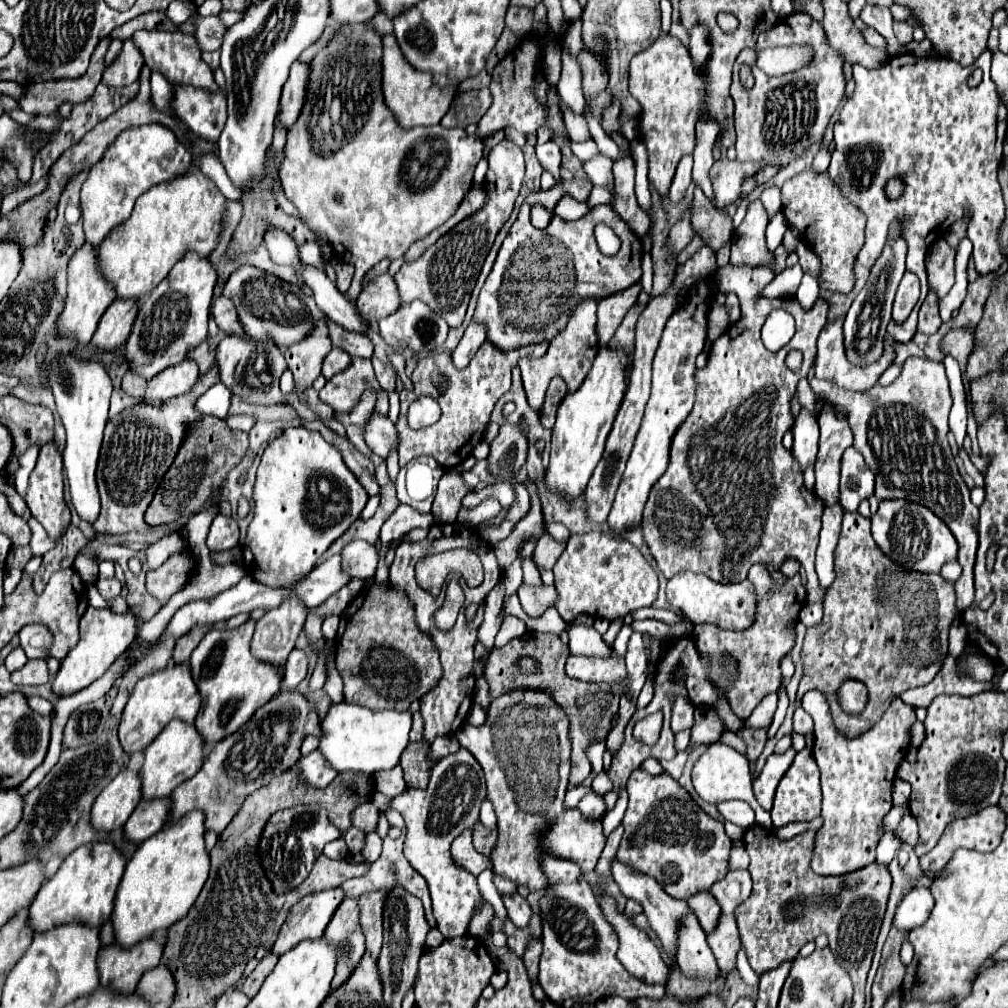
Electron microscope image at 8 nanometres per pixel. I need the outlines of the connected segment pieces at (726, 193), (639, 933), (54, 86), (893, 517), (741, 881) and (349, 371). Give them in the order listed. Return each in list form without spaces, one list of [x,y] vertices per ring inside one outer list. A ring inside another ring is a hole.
[[[740,161],[712,165],[710,179],[716,193],[716,207],[722,209],[722,205],[738,201],[742,195],[742,181],[748,177],[754,177],[762,169],[764,165],[750,165],[750,163],[740,163]]]
[[[602,893],[598,897],[598,903],[600,903],[600,909],[602,909],[606,921],[610,921],[610,927],[614,929],[614,933],[618,933],[618,961],[622,961],[622,967],[626,967],[626,971],[630,975],[638,977],[644,983],[666,983],[668,967],[664,965],[656,943],[642,929],[638,929],[630,921],[630,917],[626,917],[622,911],[618,911],[618,905],[616,905],[616,901],[610,895]]]
[[[110,39],[100,41],[98,49],[92,55],[92,63],[90,63],[86,75],[82,75],[78,79],[54,79],[54,81],[28,83],[24,97],[18,101],[20,109],[26,113],[50,115],[66,101],[70,101],[74,105],[86,101],[102,79],[104,55],[106,55],[108,43],[110,43]]]
[[[880,501],[878,511],[872,519],[872,537],[878,543],[878,547],[898,565],[920,571],[920,573],[940,573],[940,567],[946,561],[956,559],[958,555],[958,543],[954,541],[954,535],[946,527],[940,517],[936,517],[928,507],[910,503],[910,501]]]
[[[730,871],[722,881],[718,881],[710,893],[718,899],[720,907],[722,907],[722,913],[730,915],[734,913],[734,909],[746,901],[750,897],[750,891],[752,891],[752,879],[750,879],[750,873],[748,871]]]
[[[354,357],[342,373],[336,373],[320,389],[320,397],[334,411],[350,411],[358,403],[360,395],[371,387],[376,392],[384,391],[374,377],[372,363],[368,359]]]

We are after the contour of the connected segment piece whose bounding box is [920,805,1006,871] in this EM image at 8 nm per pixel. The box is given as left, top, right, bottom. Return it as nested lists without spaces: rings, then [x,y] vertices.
[[[998,805],[984,809],[984,811],[976,813],[974,817],[966,817],[966,819],[952,821],[952,823],[944,829],[944,833],[942,833],[940,841],[936,843],[936,847],[934,847],[932,851],[928,851],[928,853],[920,859],[920,869],[922,869],[922,871],[928,871],[928,869],[940,871],[940,869],[944,869],[956,849],[974,849],[974,851],[980,851],[980,853],[994,851],[994,849],[998,847],[998,843],[1000,843],[1002,833],[1004,833],[1004,821],[1006,821],[1006,815],[1004,815],[1004,811],[1002,811]]]

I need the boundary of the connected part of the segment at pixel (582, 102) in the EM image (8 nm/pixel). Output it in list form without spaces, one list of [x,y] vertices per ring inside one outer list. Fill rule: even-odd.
[[[566,49],[562,51],[562,75],[558,81],[558,95],[562,97],[562,101],[578,115],[584,113],[586,107],[586,99],[582,93],[582,71],[580,65],[576,61],[576,57],[570,57],[570,53],[566,53]]]

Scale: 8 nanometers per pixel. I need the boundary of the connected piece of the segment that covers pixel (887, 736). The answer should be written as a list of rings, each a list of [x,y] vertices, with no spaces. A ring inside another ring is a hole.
[[[808,691],[802,697],[802,707],[814,719],[814,737],[816,739],[814,739],[812,753],[814,753],[818,767],[820,767],[822,819],[824,819],[824,825],[816,835],[812,869],[814,869],[814,873],[824,875],[824,877],[826,875],[846,875],[846,873],[858,871],[858,869],[874,863],[874,859],[876,859],[878,825],[886,817],[886,813],[892,809],[892,797],[890,797],[892,781],[894,781],[894,775],[896,775],[900,761],[904,759],[904,755],[910,747],[908,731],[910,731],[912,723],[916,721],[916,713],[914,713],[914,707],[904,705],[900,697],[894,697],[894,701],[886,709],[886,713],[866,733],[860,733],[858,737],[848,739],[834,727],[830,707],[826,703],[826,697],[820,691]]]

